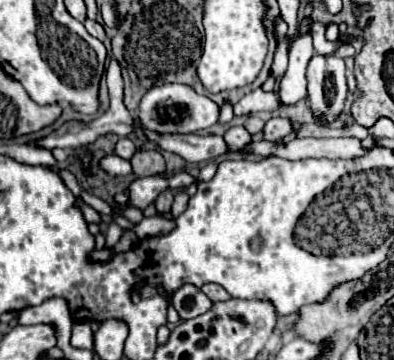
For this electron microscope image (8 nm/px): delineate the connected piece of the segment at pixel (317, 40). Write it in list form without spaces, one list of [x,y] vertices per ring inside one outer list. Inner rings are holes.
[[[314,23],[312,33],[314,33],[314,51],[318,51],[320,55],[330,55],[330,51],[336,51],[338,45],[324,37],[324,27],[320,23]]]

